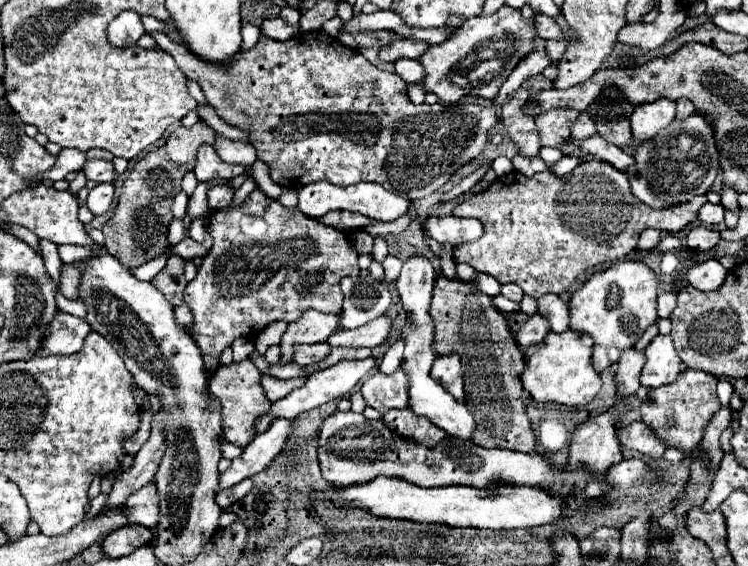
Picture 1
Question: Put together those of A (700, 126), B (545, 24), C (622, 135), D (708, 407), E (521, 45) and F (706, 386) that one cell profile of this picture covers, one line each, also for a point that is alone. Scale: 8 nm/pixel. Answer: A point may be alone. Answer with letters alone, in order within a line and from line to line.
A
B
C
D F
E

